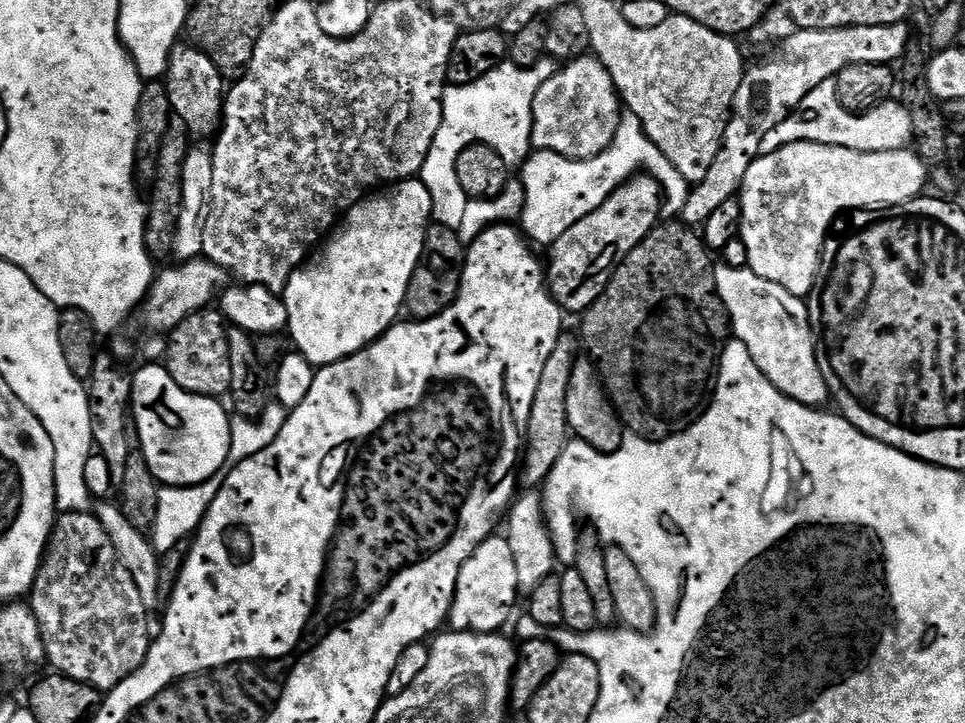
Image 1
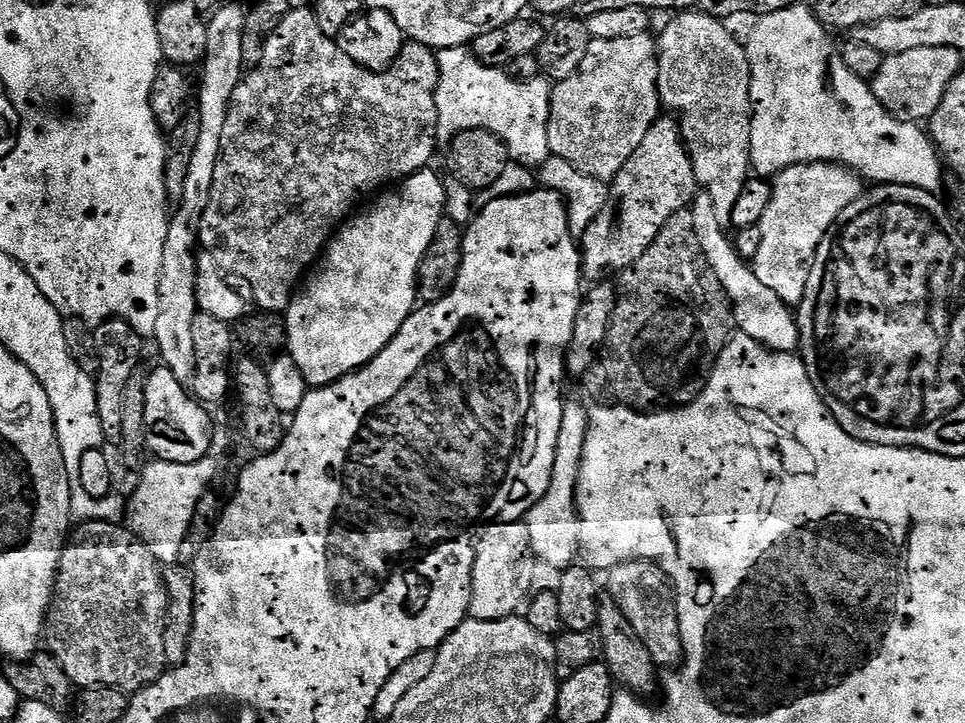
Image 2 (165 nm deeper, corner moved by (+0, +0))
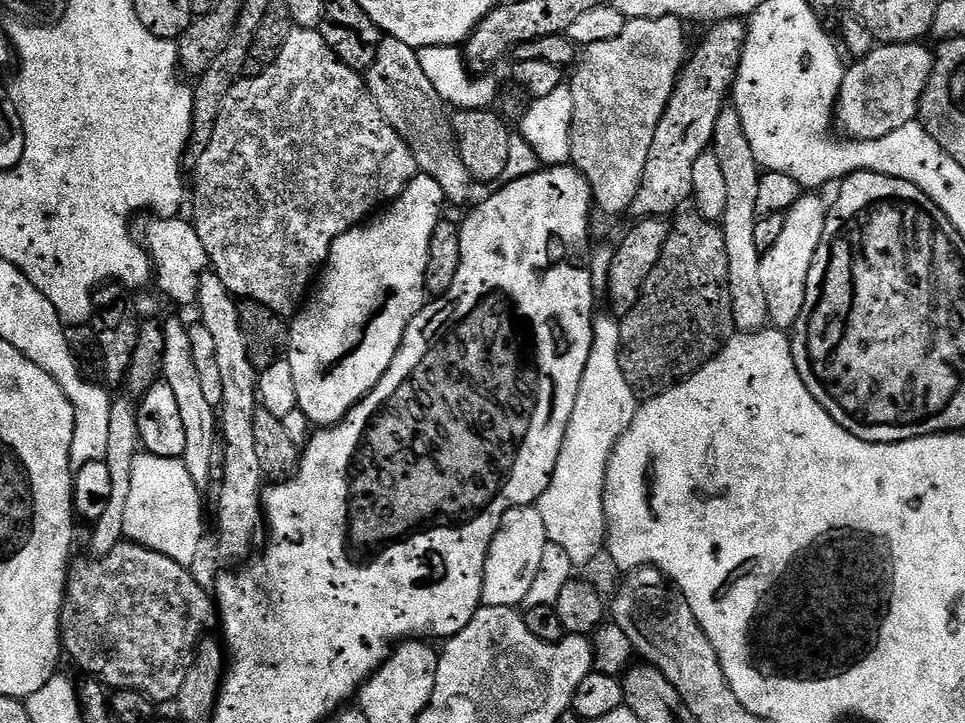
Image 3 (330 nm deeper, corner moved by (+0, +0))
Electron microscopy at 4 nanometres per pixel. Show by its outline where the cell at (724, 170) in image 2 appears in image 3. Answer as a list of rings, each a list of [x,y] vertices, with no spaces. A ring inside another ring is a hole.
[[[725,107],[724,113],[718,118],[710,148],[716,153],[722,166],[722,175],[726,177],[726,210],[722,227],[726,238],[728,281],[736,332],[761,332],[770,324],[768,299],[766,290],[762,287],[762,254],[754,246],[754,226],[758,219],[758,182],[762,169],[756,163],[754,150],[750,150],[750,142],[744,137],[742,118],[738,118],[735,107]]]

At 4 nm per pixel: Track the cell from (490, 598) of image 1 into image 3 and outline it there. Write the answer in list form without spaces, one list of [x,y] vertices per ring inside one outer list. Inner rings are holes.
[[[525,506],[506,510],[494,538],[490,542],[488,557],[484,563],[482,601],[490,608],[516,608],[532,592],[544,555],[550,549],[546,534],[546,522],[542,522],[539,507]]]

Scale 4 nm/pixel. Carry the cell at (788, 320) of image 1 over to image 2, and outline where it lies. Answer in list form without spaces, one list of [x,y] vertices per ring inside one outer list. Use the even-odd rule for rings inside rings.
[[[706,194],[697,195],[692,201],[690,210],[694,214],[694,230],[698,234],[700,249],[704,251],[704,257],[708,265],[714,270],[718,282],[724,287],[724,296],[730,301],[730,311],[735,327],[743,335],[757,340],[771,352],[795,353],[800,348],[800,325],[795,311],[770,286],[762,286],[758,282],[755,272],[747,263],[740,261],[738,253],[732,249],[730,241],[724,237],[720,224],[715,220],[718,209],[712,205],[712,199]]]

